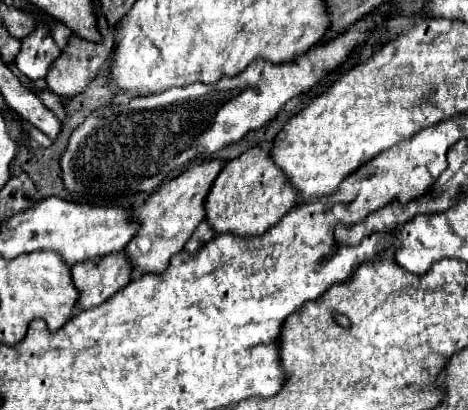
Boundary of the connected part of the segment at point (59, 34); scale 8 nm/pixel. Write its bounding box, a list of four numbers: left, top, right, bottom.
[52,22,72,48]

